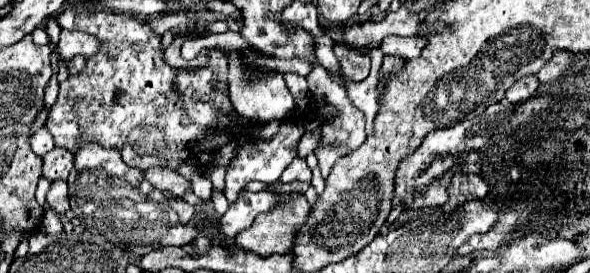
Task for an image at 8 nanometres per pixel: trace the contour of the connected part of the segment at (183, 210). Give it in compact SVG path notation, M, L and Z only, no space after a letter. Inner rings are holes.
M171 200L169 204L171 204L171 208L179 214L181 224L187 224L187 222L193 218L193 214L195 214L195 208L193 208L191 204L187 204L187 202L177 202L177 200Z

